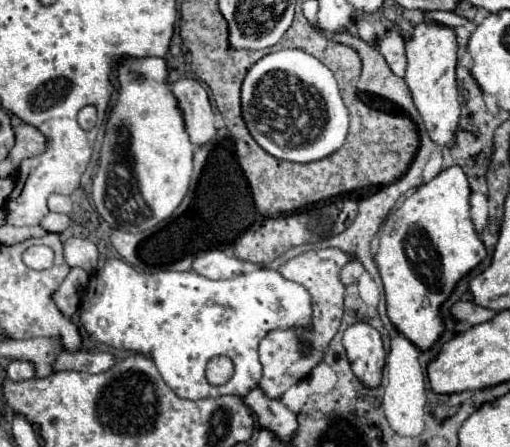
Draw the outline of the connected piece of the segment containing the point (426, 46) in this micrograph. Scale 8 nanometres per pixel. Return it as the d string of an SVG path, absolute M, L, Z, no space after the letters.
M419 24L415 26L413 38L407 40L407 74L405 84L411 90L413 102L425 122L429 138L439 144L453 148L455 132L461 116L461 106L457 100L455 84L455 64L457 64L457 38L451 28L439 24Z

